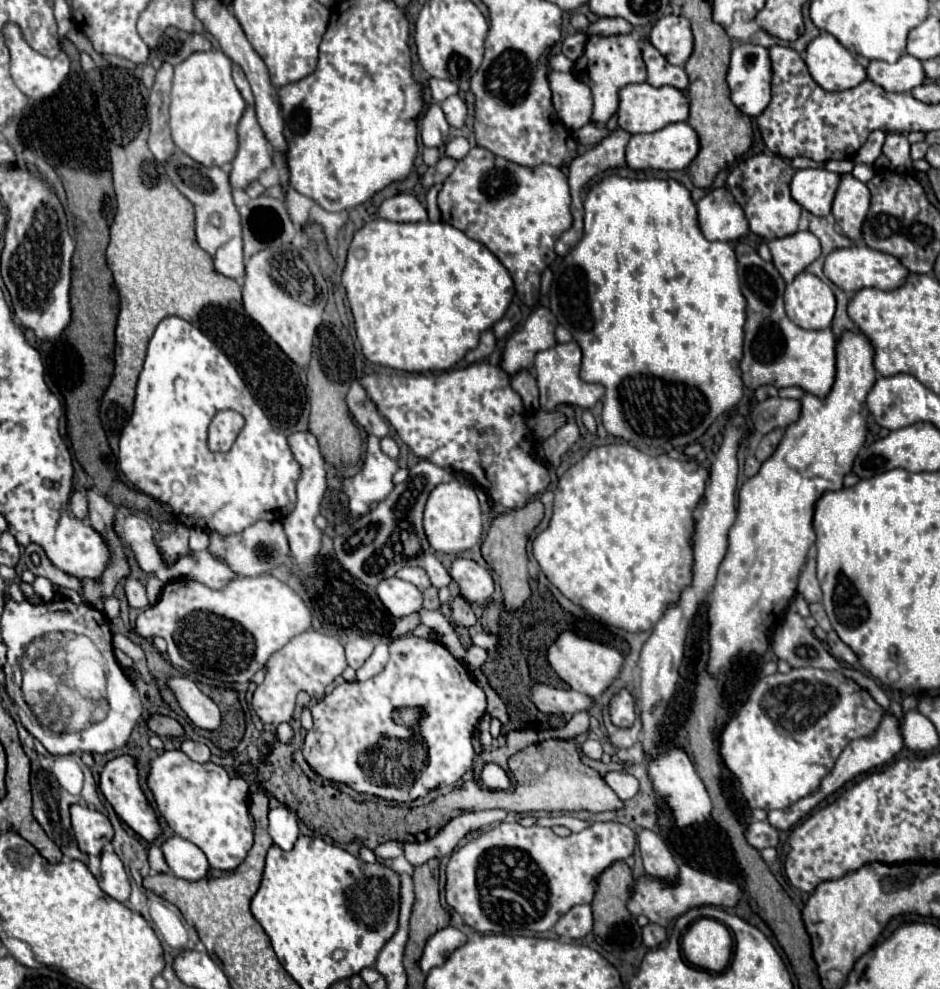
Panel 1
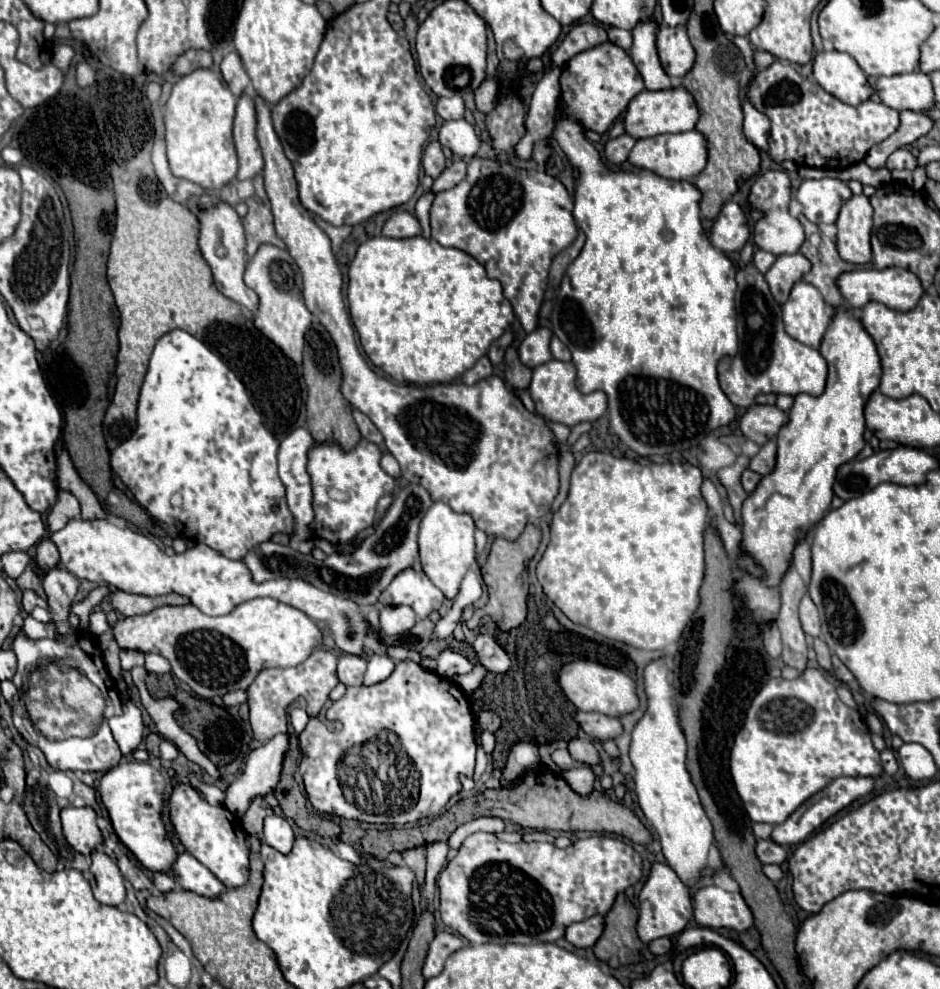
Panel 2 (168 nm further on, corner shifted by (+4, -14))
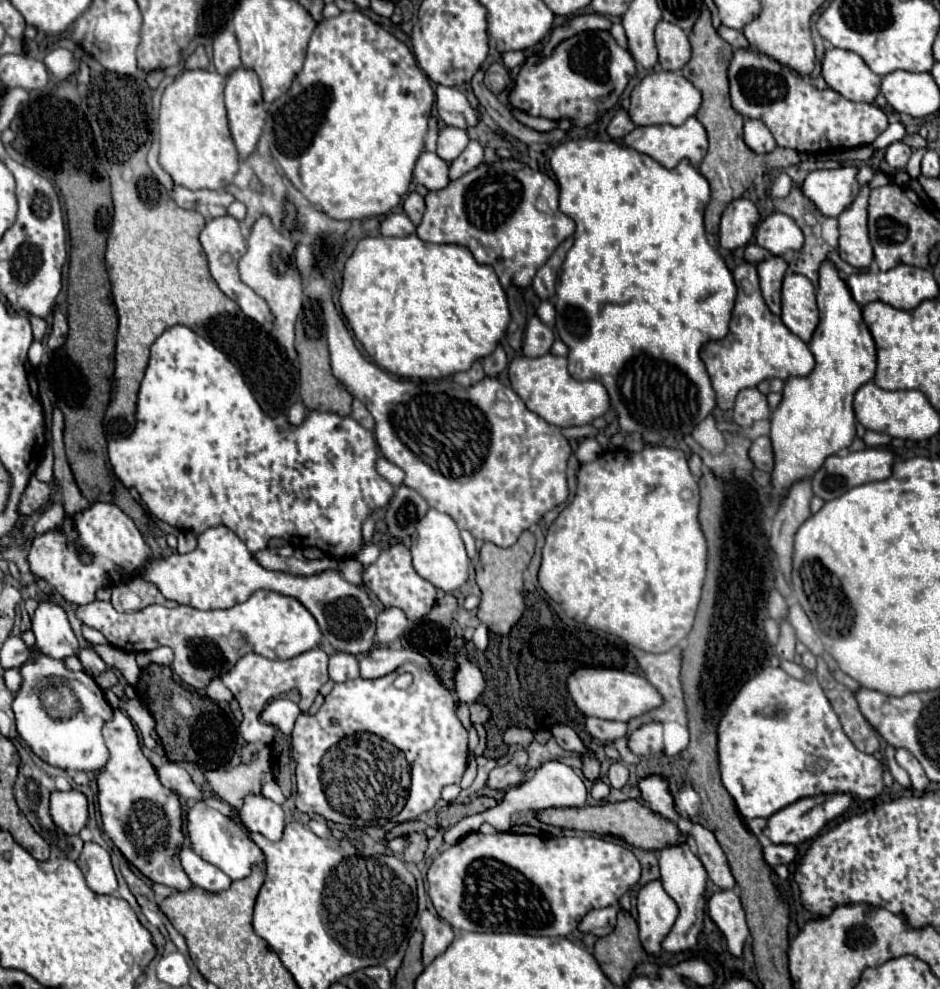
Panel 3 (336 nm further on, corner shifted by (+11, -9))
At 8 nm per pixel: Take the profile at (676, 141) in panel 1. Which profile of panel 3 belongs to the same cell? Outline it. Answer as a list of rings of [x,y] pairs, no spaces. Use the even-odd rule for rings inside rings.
[[[689,117],[683,125],[673,127],[673,125],[649,125],[649,127],[635,127],[625,139],[623,143],[639,153],[649,155],[651,159],[655,159],[657,163],[661,163],[667,169],[677,167],[683,159],[691,161],[693,167],[697,167],[701,163],[701,159],[705,157],[707,151],[707,133],[705,127],[695,119]]]

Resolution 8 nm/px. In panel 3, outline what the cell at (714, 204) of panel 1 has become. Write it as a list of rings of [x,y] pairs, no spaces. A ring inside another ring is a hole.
[[[741,197],[741,199],[731,201],[725,207],[723,217],[721,217],[719,245],[725,249],[745,247],[749,239],[753,237],[757,221],[759,221],[759,211],[749,199]]]

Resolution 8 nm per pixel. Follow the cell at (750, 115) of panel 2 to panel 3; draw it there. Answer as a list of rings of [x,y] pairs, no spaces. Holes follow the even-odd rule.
[[[745,119],[743,125],[743,137],[745,143],[755,151],[755,153],[769,153],[775,149],[775,139],[771,135],[771,131],[765,127],[763,121],[759,119]]]

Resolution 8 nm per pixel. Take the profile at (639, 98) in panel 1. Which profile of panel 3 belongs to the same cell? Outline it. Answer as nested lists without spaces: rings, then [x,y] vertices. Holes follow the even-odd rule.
[[[655,69],[631,91],[629,117],[637,127],[661,125],[661,123],[683,125],[691,115],[697,113],[699,105],[701,105],[701,93],[681,73]]]

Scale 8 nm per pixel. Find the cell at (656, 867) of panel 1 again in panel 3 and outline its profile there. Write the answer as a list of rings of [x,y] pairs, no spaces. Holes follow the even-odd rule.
[[[659,879],[649,881],[641,887],[637,895],[637,911],[639,911],[639,939],[647,953],[659,953],[661,941],[667,931],[671,931],[679,907],[677,903],[665,893],[663,883]]]

